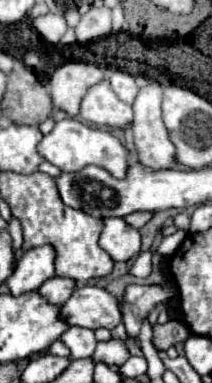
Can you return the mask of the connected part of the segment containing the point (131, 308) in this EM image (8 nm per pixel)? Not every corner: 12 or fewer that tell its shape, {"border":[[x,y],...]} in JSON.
{"border":[[129,284],[123,294],[123,322],[131,338],[159,302],[175,296],[169,284]]}

